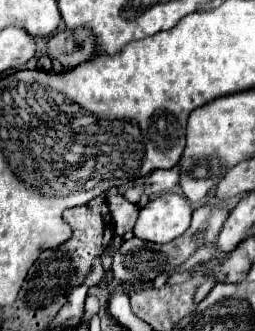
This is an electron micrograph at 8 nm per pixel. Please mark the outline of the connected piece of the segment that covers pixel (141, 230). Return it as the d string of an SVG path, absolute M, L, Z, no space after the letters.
M163 192L149 200L139 212L139 220L133 228L137 238L167 244L183 234L191 224L191 204L185 196L175 192Z

